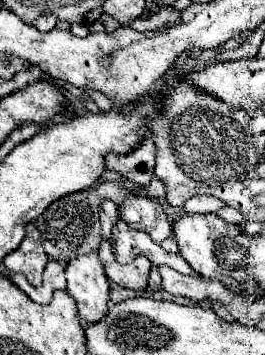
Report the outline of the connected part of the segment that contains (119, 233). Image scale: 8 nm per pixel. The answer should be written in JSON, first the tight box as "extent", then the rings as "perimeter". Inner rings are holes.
{"extent":[109,221,195,275],"perimeter":[[[115,221],[109,241],[113,245],[113,255],[119,263],[131,263],[135,257],[143,255],[151,261],[151,265],[167,265],[179,273],[195,275],[195,271],[179,253],[167,253],[161,245],[153,243],[149,235],[129,229],[123,221]]]}

